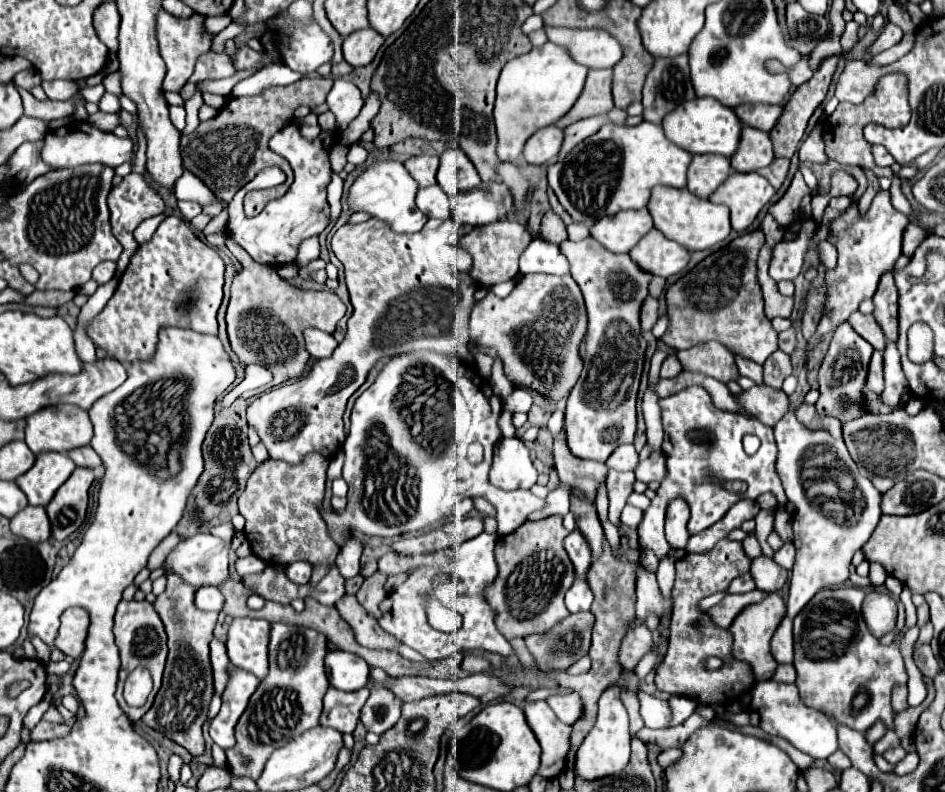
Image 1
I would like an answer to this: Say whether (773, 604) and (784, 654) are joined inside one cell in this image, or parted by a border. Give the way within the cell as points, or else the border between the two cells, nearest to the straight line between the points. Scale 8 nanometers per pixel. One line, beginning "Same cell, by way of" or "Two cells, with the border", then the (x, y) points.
Two cells, with the border (778, 665), (771, 654), (770, 643), (779, 624), (786, 617)

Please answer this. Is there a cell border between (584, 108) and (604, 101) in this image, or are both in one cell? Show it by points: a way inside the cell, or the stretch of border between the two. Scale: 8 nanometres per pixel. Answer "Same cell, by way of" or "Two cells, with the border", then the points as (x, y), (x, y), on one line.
Same cell, by way of (594, 102)

